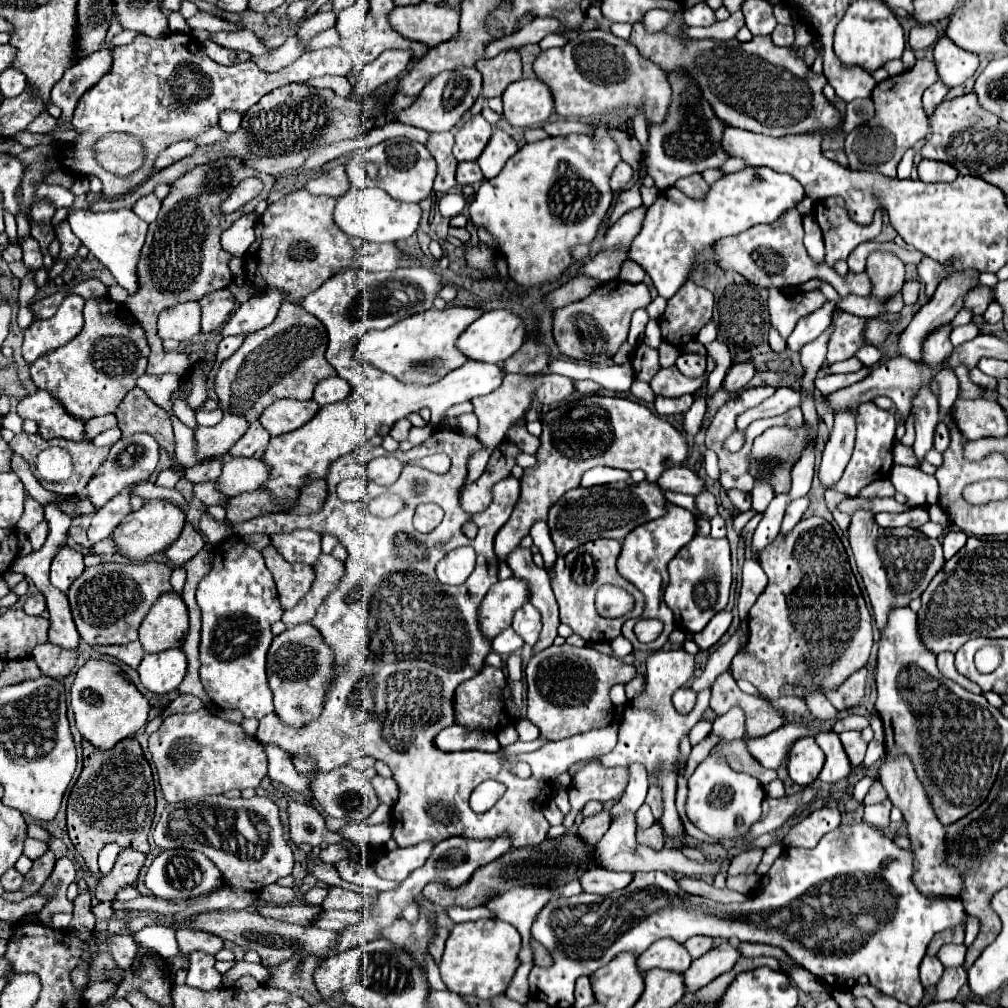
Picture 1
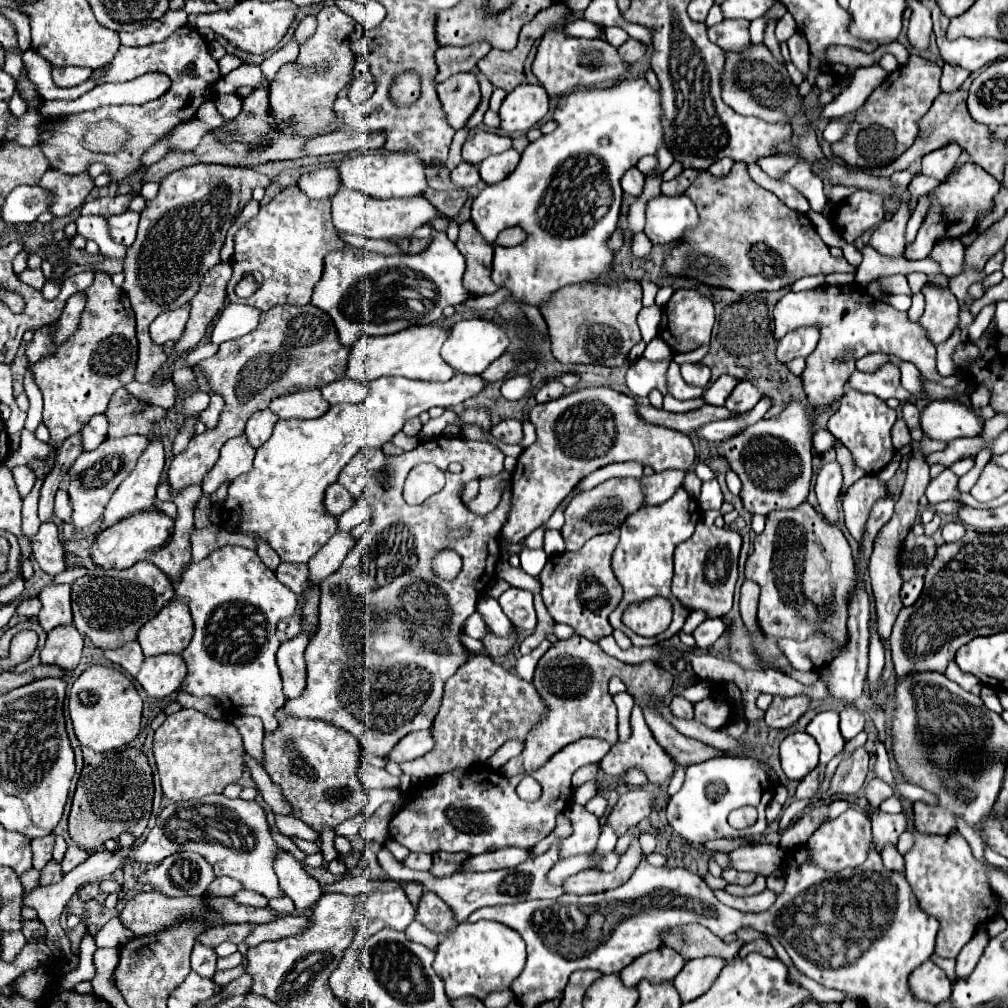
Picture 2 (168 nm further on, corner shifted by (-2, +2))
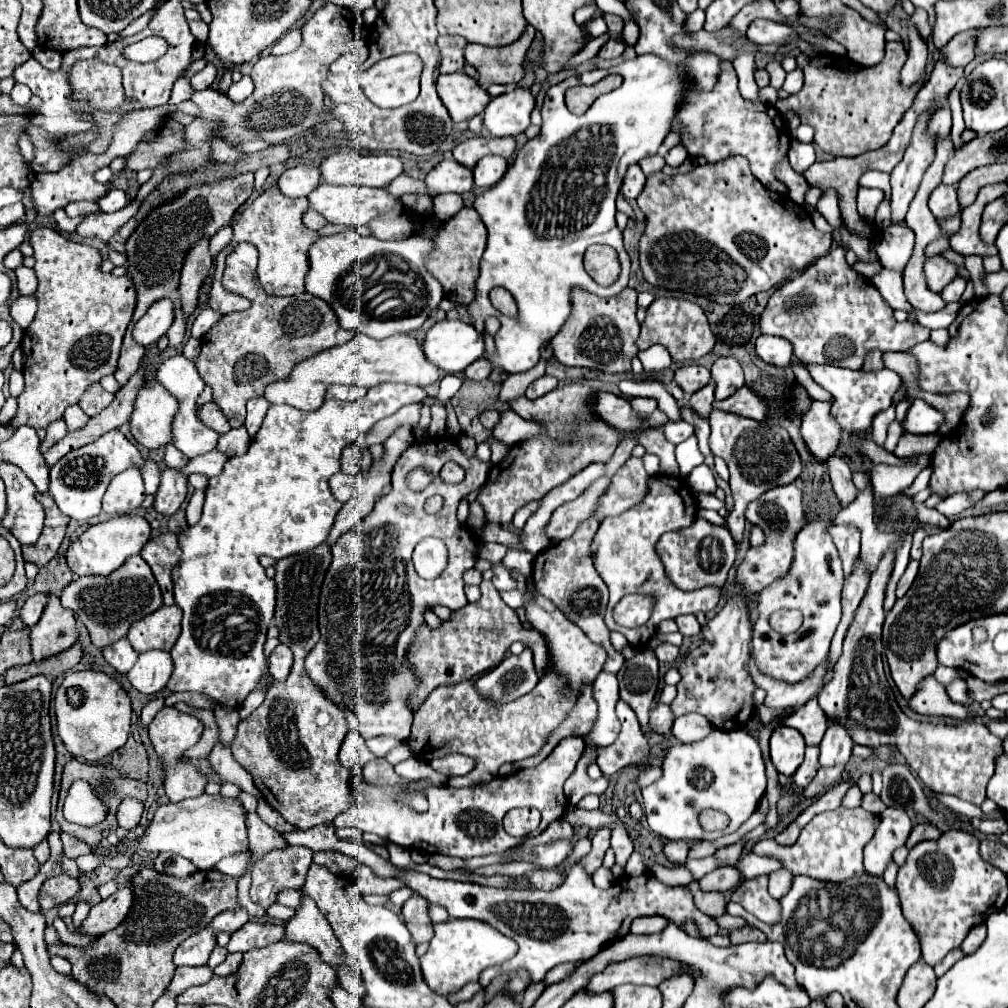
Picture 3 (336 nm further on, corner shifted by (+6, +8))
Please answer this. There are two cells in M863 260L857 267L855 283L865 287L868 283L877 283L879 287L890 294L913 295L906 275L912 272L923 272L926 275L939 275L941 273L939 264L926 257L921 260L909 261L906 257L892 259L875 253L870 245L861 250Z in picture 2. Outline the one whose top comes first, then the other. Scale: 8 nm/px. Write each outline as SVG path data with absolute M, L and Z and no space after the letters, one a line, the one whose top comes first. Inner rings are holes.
M870 245L861 250L863 260L857 267L855 283L865 287L877 277L890 276L895 274L908 275L912 272L923 272L926 275L939 275L941 273L939 264L926 257L921 260L909 261L906 257L892 259L875 253Z
M895 274L884 277L877 277L873 279L873 283L877 283L879 287L885 292L890 294L907 294L909 297L913 295L909 283L905 279L905 275Z

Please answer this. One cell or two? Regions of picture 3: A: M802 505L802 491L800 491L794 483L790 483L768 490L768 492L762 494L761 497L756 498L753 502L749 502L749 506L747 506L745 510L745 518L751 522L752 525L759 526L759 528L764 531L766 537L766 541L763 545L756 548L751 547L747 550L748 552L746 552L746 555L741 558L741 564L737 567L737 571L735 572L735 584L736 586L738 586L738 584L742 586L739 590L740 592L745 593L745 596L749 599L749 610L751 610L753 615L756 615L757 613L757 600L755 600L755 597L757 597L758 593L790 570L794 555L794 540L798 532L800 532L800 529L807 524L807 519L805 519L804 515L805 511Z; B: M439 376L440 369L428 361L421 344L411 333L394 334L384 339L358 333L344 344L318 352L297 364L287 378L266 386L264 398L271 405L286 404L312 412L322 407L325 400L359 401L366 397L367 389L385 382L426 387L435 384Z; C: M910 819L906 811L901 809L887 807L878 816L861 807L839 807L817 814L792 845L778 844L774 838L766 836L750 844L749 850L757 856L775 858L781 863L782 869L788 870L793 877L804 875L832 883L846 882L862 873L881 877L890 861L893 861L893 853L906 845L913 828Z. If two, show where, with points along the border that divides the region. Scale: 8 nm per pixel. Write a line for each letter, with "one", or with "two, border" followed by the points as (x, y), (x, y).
A: one
B: two, border (366, 389), (357, 385), (333, 383), (326, 389), (325, 399)
C: two, border (878, 816), (874, 833), (862, 851), (862, 865), (865, 872)

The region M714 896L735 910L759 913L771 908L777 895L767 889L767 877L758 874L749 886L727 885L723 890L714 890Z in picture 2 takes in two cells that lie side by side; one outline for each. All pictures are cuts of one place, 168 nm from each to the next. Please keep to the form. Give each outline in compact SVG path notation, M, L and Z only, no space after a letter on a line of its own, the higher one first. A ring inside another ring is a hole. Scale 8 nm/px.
M758 874L749 886L727 885L726 891L732 895L754 895L767 890L767 877Z
M717 889L713 893L716 899L726 904L726 906L731 906L731 908L741 912L752 913L759 913L766 911L767 908L771 908L777 897L773 890L770 889L754 895L732 895L726 889Z

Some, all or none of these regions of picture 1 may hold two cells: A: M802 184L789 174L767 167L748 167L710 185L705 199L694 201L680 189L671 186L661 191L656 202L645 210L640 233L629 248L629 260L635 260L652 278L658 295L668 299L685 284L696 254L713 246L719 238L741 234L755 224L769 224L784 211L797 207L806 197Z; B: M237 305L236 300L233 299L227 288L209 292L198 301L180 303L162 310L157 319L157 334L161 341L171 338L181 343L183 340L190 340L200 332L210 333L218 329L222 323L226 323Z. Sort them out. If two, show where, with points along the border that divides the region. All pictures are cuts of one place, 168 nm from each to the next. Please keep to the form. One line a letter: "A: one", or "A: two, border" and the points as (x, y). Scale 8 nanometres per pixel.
A: one
B: two, border (198, 301), (200, 316), (201, 331)

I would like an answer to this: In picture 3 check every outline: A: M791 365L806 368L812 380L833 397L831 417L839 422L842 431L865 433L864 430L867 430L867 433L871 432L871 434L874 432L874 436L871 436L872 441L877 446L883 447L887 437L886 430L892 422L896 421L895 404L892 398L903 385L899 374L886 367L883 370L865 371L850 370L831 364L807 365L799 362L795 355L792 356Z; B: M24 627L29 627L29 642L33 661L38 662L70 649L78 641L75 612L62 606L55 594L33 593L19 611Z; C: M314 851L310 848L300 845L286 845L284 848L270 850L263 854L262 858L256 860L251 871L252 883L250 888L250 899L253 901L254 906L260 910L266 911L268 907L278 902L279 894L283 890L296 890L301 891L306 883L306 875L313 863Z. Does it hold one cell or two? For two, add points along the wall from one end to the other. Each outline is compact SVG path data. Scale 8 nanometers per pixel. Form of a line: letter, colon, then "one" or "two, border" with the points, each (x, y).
A: two, border (893, 403), (882, 409), (872, 419), (870, 431)
B: two, border (48, 594), (41, 615), (29, 628)
C: one

